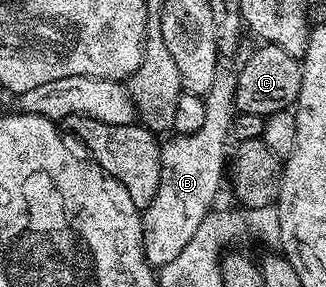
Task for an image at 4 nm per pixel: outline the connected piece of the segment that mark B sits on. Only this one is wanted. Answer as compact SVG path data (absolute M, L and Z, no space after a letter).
M220 75L213 79L207 96L202 98L205 107L205 121L197 131L176 136L176 141L164 140L161 145L161 183L153 203L142 210L143 246L147 261L153 267L173 263L181 255L185 243L197 235L197 227L212 212L219 184L225 181L225 162L229 157L227 136L233 133L233 122L237 116L235 108L234 76Z

